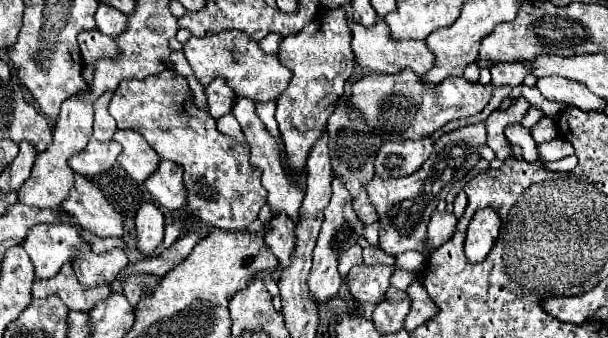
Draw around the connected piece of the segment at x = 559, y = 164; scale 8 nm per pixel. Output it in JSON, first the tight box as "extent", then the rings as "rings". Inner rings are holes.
{"extent":[540,155,578,171],"rings":[[[570,155],[568,159],[560,159],[560,161],[544,161],[544,159],[540,159],[542,161],[542,165],[544,165],[544,169],[548,169],[548,171],[572,171],[574,167],[576,167],[576,163],[578,163],[578,159],[574,157],[574,155]]]}

